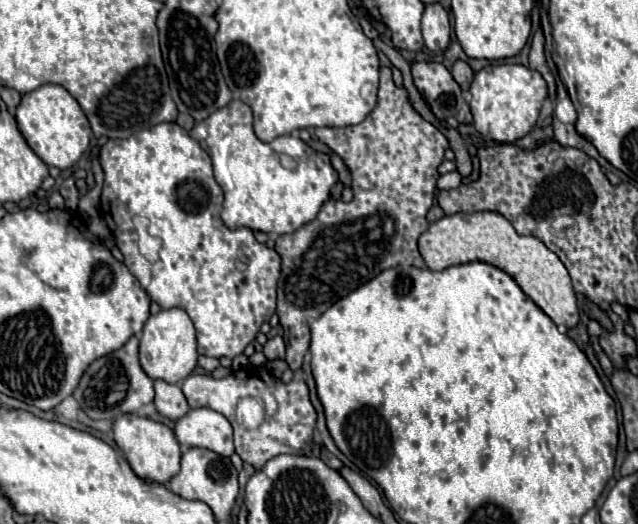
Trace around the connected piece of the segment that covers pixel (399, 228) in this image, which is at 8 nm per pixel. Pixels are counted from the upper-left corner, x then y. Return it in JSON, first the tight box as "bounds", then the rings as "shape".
{"bounds":[275,68,449,370],"shape":[[[381,68],[379,78],[379,102],[375,110],[355,126],[343,128],[315,128],[315,134],[321,142],[325,142],[333,152],[337,152],[353,178],[353,200],[349,204],[329,200],[319,218],[301,226],[293,234],[283,234],[275,242],[275,250],[281,256],[281,278],[277,286],[277,316],[283,326],[285,342],[287,342],[287,364],[291,370],[299,370],[303,364],[303,356],[309,350],[311,328],[309,320],[319,318],[327,308],[331,308],[339,298],[347,296],[351,290],[357,290],[379,272],[387,268],[395,268],[399,264],[411,264],[417,268],[425,268],[425,262],[417,250],[417,238],[427,230],[427,210],[433,204],[435,182],[439,178],[437,166],[443,162],[443,152],[449,142],[433,124],[423,120],[413,106],[409,104],[409,96],[405,88],[397,88],[391,80],[391,70]]]}

